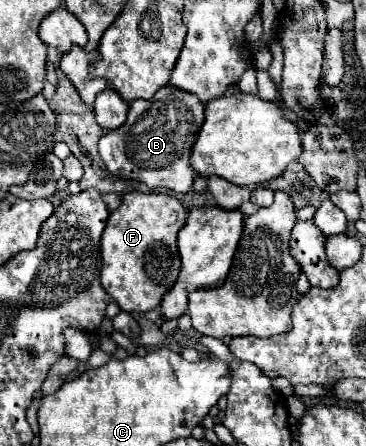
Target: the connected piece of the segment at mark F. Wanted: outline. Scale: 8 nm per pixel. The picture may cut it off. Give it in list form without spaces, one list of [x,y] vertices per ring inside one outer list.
[[[129,192],[117,210],[111,212],[101,238],[101,286],[125,312],[147,312],[159,306],[163,294],[179,276],[177,232],[187,220],[181,202],[167,194]]]

